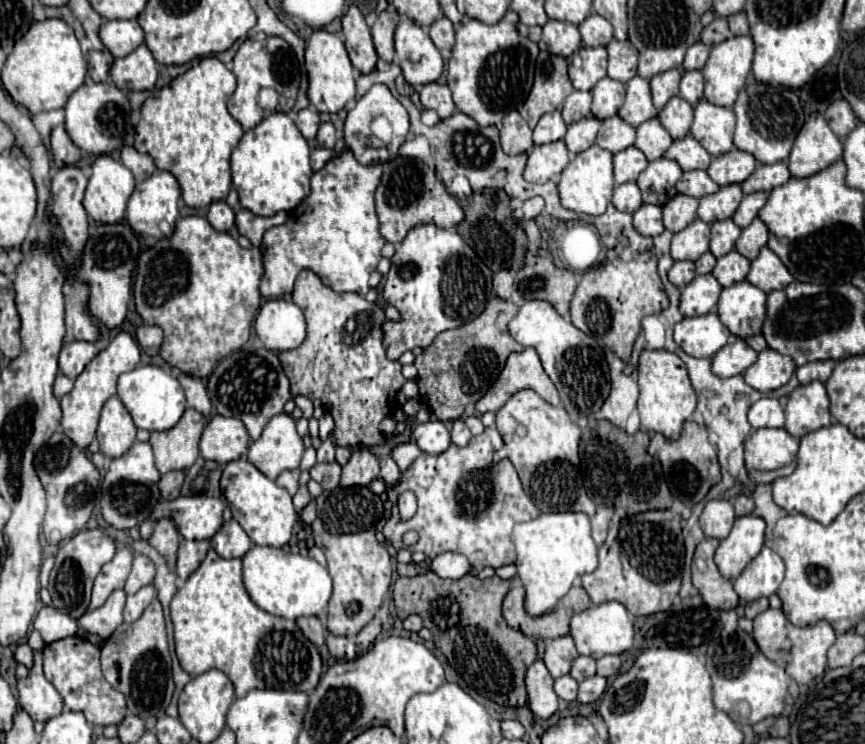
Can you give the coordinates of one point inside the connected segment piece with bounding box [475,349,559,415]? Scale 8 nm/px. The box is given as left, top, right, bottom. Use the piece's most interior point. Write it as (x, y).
(523, 370)

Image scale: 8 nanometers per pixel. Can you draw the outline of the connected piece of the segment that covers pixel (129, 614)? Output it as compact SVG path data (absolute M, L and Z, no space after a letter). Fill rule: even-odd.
M147 585L143 589L139 589L135 595L127 597L125 609L123 609L123 617L125 623L133 623L135 619L139 619L139 615L145 611L145 607L155 599L155 589L153 585Z

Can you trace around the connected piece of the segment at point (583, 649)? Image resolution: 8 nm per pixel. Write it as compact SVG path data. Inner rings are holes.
M607 601L601 605L591 605L589 609L575 613L571 619L571 637L575 639L579 655L589 655L599 659L603 655L617 655L633 645L633 617L631 613L617 601Z

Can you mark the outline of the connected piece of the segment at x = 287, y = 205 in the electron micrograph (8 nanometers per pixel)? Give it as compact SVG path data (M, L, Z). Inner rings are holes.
M271 113L263 119L257 127L247 131L239 145L233 149L231 155L231 175L233 187L239 193L239 203L243 209L255 215L275 215L277 211L291 211L295 209L307 195L309 195L309 179L311 179L311 165L309 165L309 145L295 127L295 123L285 113Z

